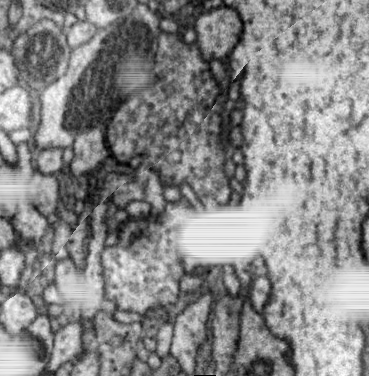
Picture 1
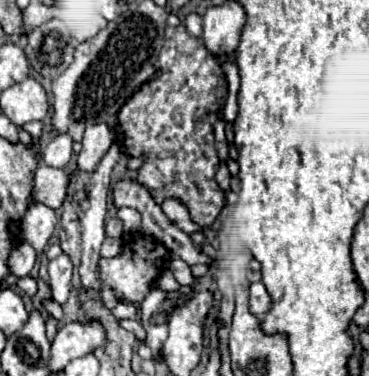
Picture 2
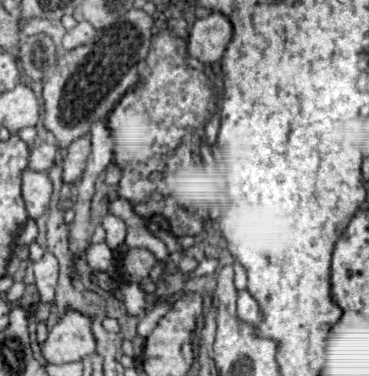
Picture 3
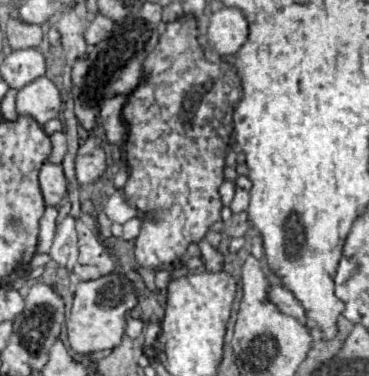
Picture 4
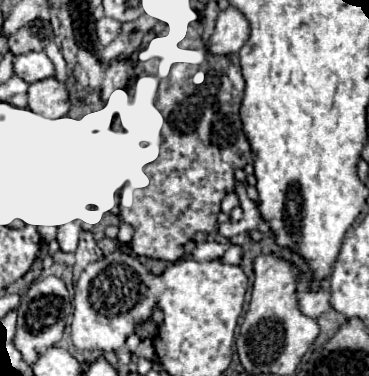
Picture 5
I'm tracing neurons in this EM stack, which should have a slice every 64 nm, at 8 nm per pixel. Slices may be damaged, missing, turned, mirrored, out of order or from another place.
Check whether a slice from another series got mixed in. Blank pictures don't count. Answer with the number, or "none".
none

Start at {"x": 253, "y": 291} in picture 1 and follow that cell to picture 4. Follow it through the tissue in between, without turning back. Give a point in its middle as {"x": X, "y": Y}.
{"x": 282, "y": 299}

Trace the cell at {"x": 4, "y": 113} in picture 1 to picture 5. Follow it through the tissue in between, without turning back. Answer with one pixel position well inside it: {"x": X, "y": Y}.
{"x": 48, "y": 99}

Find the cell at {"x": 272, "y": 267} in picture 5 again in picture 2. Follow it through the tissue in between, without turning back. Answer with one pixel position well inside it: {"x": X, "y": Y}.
{"x": 262, "y": 364}

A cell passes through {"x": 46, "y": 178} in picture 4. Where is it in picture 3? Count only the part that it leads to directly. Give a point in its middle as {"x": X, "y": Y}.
{"x": 37, "y": 188}

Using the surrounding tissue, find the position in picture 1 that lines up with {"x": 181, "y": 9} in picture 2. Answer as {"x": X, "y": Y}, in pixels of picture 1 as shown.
{"x": 174, "y": 16}

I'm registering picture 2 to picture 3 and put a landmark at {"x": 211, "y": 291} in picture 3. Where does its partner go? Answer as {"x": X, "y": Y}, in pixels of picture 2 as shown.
{"x": 228, "y": 282}

